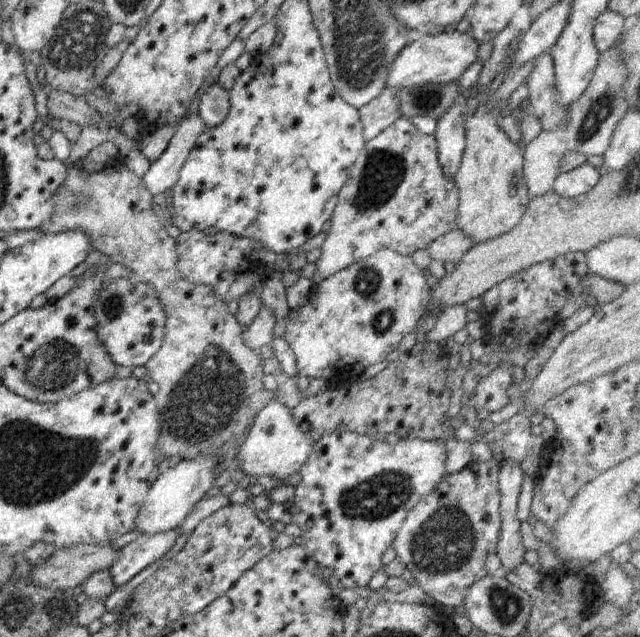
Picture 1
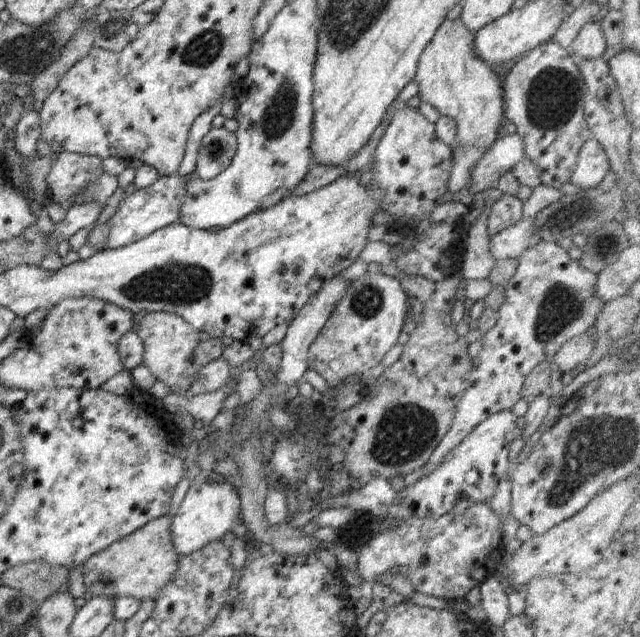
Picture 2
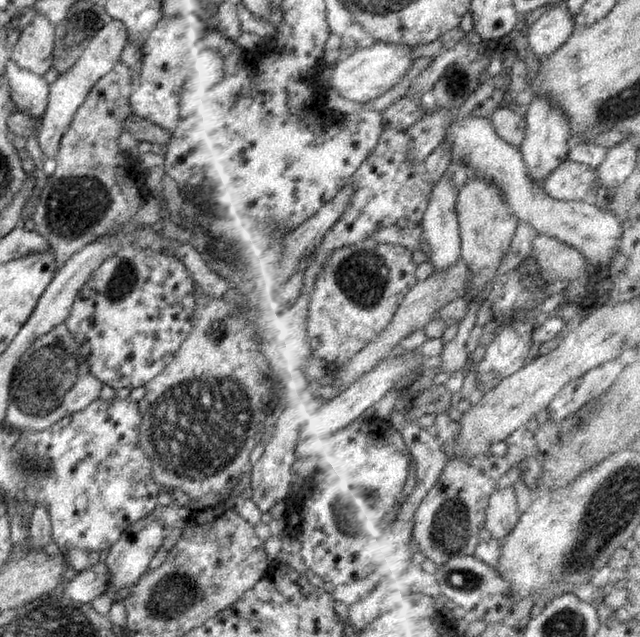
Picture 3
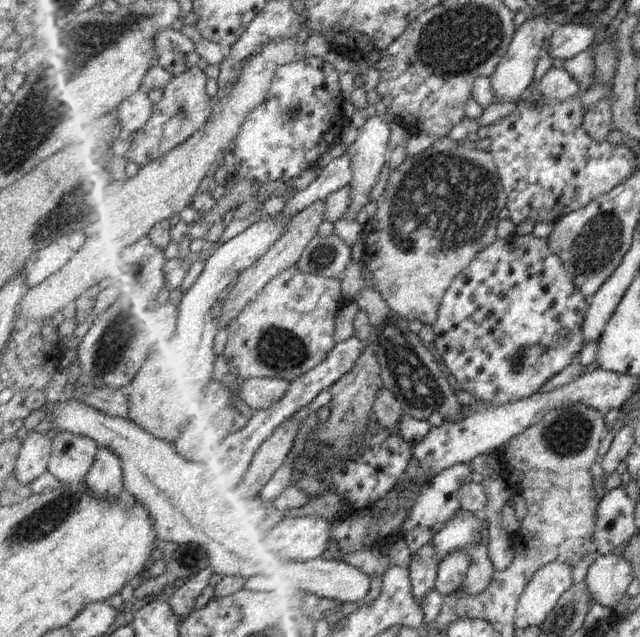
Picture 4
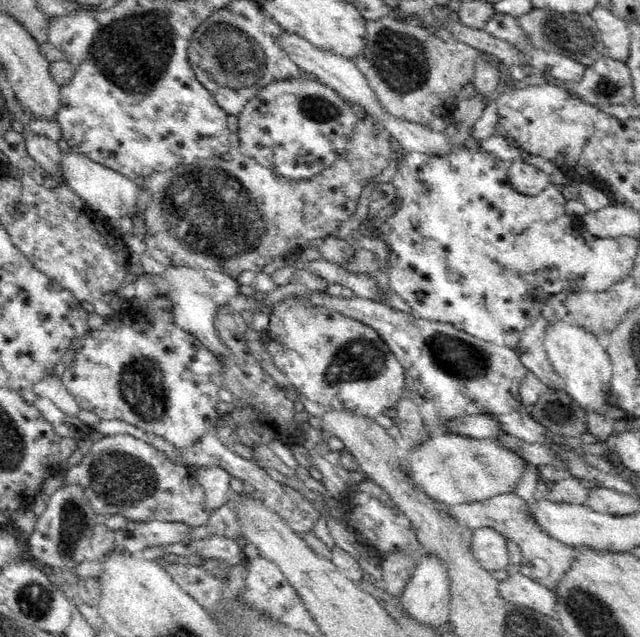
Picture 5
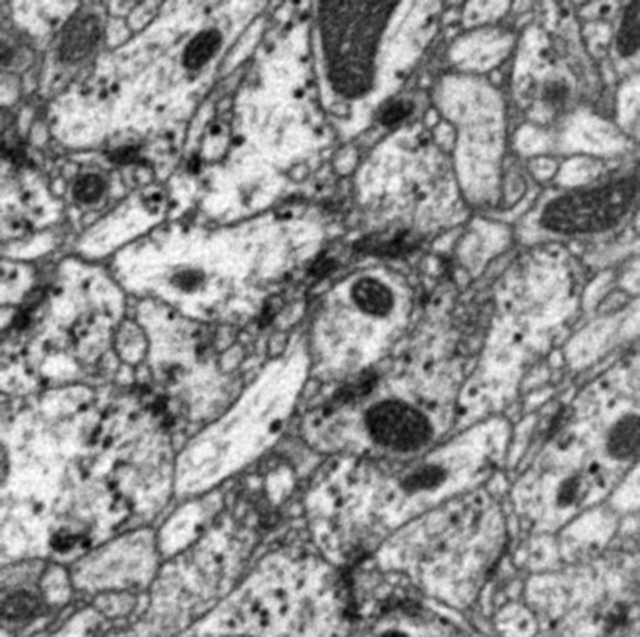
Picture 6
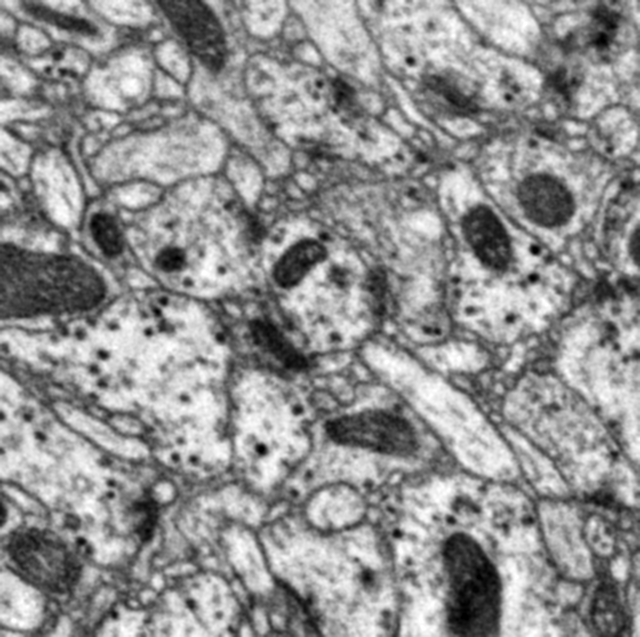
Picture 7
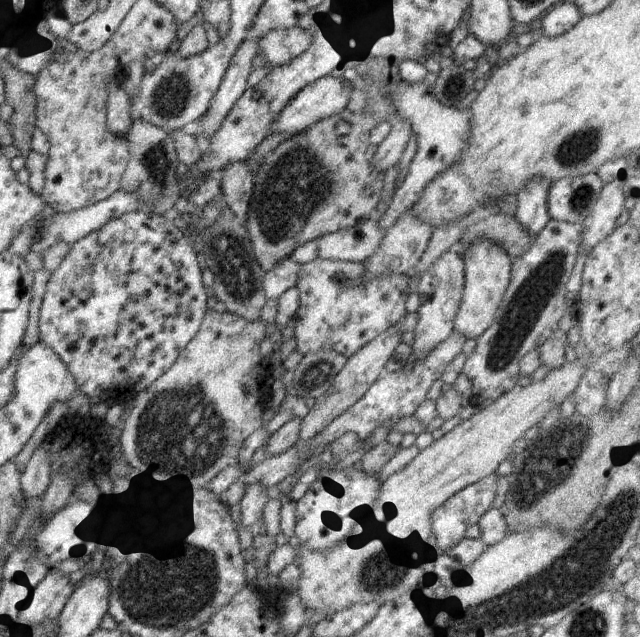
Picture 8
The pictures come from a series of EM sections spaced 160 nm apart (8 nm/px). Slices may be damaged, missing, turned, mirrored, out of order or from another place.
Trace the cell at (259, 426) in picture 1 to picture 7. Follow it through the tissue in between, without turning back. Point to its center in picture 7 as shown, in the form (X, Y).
(453, 356)

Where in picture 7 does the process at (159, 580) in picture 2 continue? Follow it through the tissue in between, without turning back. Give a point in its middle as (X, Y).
(563, 521)

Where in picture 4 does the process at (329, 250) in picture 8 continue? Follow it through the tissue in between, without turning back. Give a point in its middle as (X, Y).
(256, 392)

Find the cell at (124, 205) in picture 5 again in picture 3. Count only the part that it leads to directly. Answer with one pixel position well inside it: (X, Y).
(127, 560)

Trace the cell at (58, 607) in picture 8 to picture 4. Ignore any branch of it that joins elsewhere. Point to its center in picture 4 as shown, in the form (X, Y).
(565, 40)

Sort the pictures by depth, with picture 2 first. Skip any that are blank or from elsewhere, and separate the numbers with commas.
2, 6, 7, 1, 5, 3, 4, 8

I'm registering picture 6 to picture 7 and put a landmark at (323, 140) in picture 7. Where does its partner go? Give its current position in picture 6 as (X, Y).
(498, 322)

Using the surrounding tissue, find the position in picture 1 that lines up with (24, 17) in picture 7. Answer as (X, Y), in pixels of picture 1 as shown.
(623, 24)

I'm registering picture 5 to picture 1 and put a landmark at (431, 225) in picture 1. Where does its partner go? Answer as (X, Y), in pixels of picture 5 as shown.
(429, 414)

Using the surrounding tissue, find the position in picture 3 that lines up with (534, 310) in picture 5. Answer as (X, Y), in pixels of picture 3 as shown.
(341, 99)

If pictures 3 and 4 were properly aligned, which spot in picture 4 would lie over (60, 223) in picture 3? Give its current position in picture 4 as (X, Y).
(581, 409)

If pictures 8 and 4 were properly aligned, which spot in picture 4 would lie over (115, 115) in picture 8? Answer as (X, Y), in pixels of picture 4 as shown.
(526, 511)

